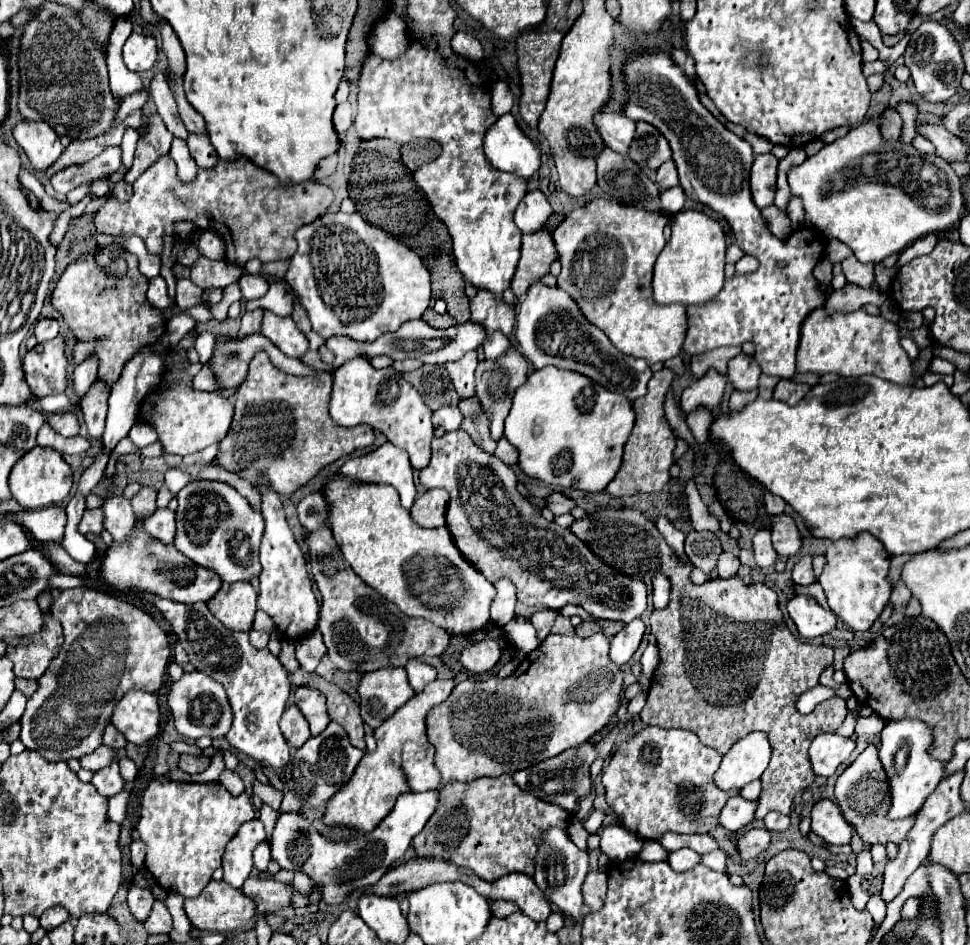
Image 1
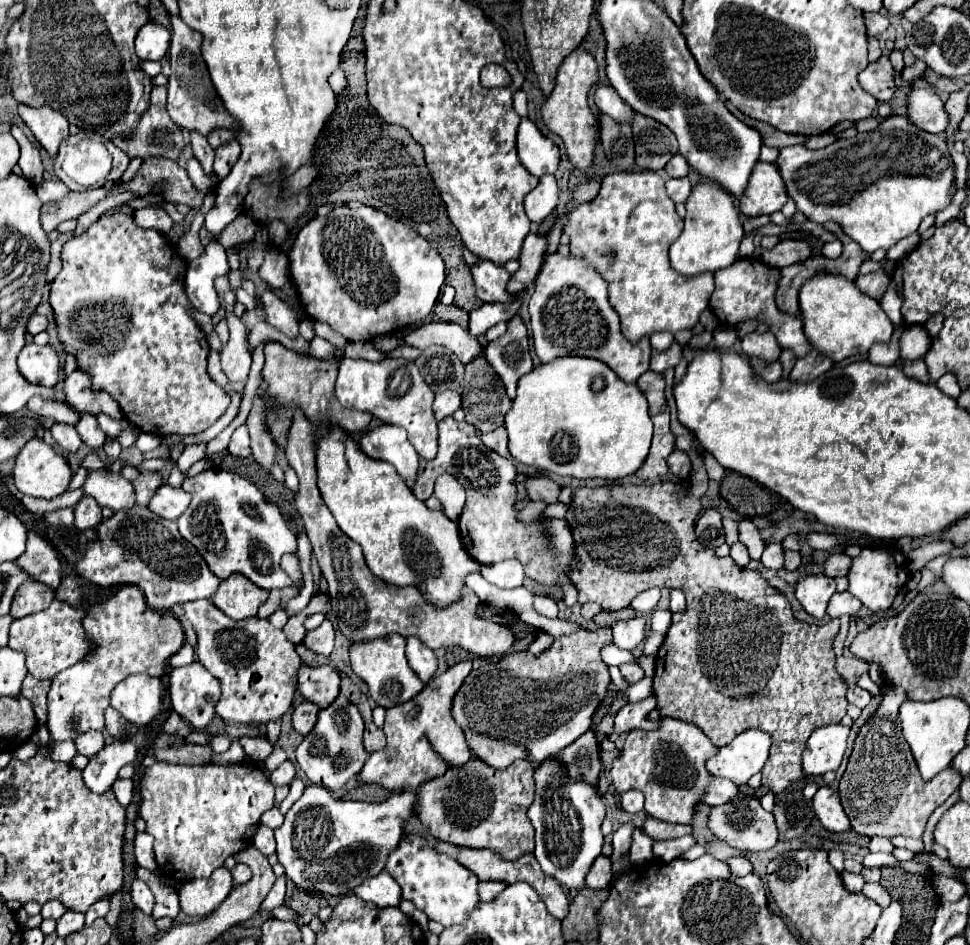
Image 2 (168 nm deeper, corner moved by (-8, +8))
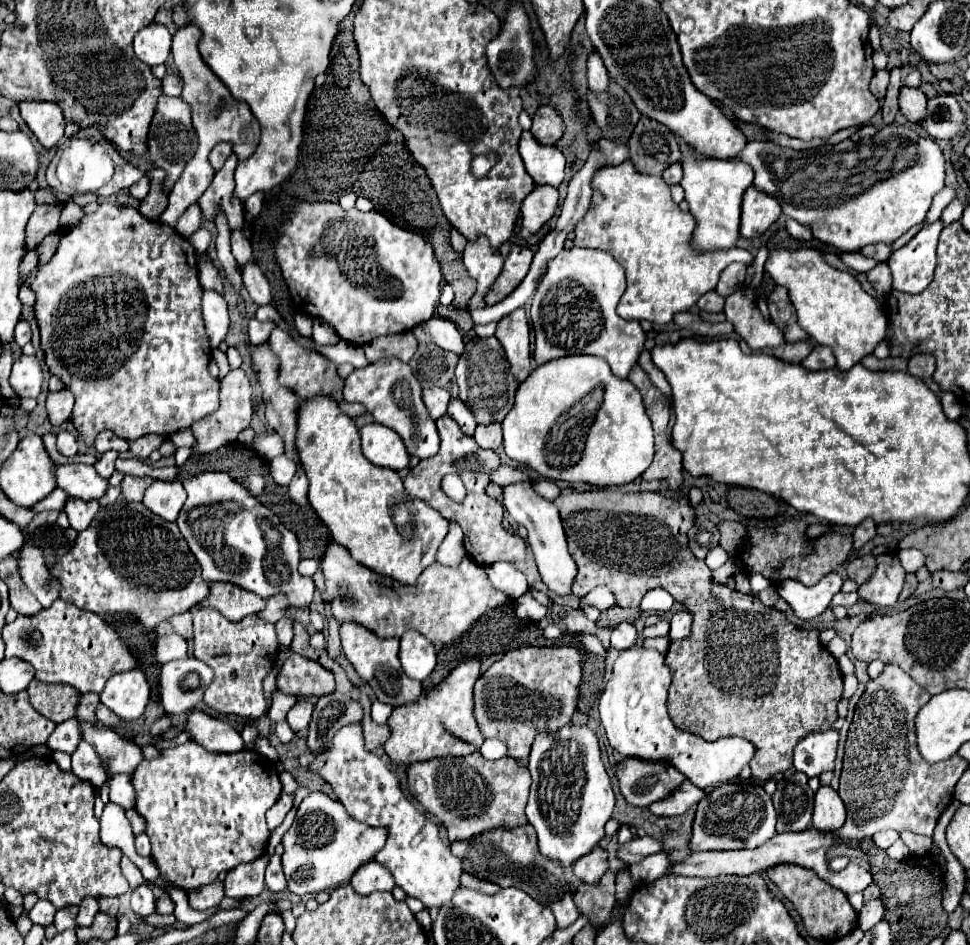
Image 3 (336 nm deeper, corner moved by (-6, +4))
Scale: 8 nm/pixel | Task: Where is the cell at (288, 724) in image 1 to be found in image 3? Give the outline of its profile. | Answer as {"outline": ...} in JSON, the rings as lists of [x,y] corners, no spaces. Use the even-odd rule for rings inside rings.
{"outline":[[[298,701],[290,709],[286,721],[294,733],[304,733],[308,729],[308,723],[312,719],[312,711],[314,711],[314,703],[310,703],[310,701]]]}

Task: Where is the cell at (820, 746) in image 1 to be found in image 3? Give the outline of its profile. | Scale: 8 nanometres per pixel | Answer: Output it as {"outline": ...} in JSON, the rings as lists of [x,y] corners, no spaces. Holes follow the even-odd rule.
{"outline":[[[836,729],[806,735],[794,749],[796,771],[806,773],[808,777],[818,777],[824,771],[834,771],[838,737],[840,733]]]}

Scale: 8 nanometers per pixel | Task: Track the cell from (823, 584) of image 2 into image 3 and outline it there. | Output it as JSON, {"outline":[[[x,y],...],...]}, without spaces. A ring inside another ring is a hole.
{"outline":[[[828,573],[812,587],[806,587],[800,581],[784,581],[778,585],[778,595],[800,619],[814,619],[830,605],[830,599],[840,591],[842,583],[844,581],[838,573]]]}

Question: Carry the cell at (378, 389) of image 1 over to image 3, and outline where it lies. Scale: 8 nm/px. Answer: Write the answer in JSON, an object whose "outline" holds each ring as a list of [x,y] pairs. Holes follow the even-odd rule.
{"outline":[[[390,357],[390,359],[380,359],[362,369],[354,369],[344,379],[344,399],[348,403],[362,403],[376,423],[396,429],[396,433],[400,433],[400,437],[404,439],[410,455],[418,459],[428,459],[438,453],[440,439],[438,439],[436,423],[430,419],[424,407],[422,387],[416,381],[408,363]]]}

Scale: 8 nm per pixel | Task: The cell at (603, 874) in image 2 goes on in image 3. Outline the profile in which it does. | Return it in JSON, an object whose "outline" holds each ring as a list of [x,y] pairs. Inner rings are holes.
{"outline":[[[596,847],[592,853],[582,857],[582,861],[576,861],[572,869],[574,869],[574,875],[584,883],[596,883],[608,871],[608,853]]]}

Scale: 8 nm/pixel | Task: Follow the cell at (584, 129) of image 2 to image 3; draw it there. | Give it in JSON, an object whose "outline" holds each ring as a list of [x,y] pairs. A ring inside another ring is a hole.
{"outline":[[[552,105],[538,107],[532,117],[532,135],[544,145],[554,145],[564,135],[564,121]]]}

